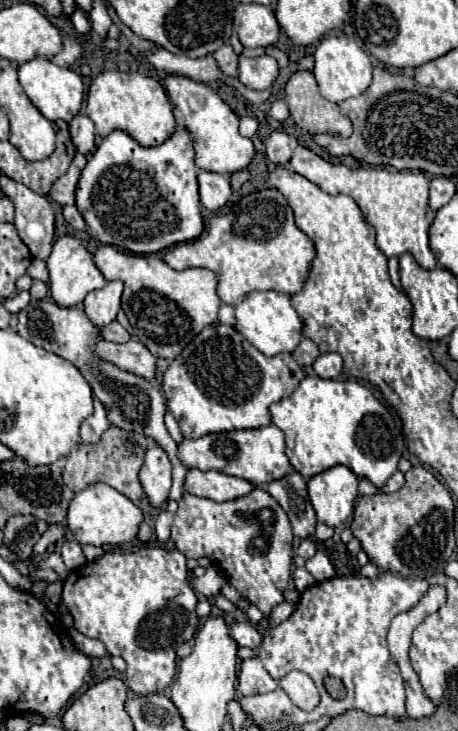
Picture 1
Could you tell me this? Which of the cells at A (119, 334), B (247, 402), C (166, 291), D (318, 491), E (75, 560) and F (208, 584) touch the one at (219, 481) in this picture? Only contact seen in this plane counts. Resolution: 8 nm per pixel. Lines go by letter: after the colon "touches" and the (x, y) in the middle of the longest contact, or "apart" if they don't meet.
A: apart
B: apart
C: apart
D: apart
E: apart
F: apart

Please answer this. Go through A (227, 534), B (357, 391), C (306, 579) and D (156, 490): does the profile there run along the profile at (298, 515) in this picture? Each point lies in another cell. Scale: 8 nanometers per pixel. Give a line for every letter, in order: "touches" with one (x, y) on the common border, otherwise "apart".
A: touches (283, 510)
B: touches (299, 473)
C: apart
D: apart

